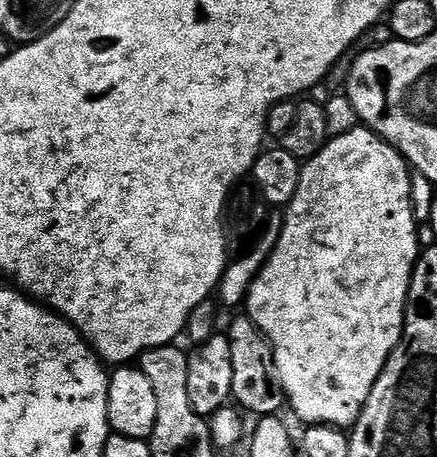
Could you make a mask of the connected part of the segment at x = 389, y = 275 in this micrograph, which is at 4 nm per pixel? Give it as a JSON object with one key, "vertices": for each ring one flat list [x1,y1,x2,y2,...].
{"vertices":[[362,124,343,135,332,137,325,144,325,148,321,148,321,152,317,152,312,158,302,163,302,168,301,180,297,184,297,196,293,196,291,203,285,207,280,239,277,240,276,247,273,248,267,262,252,282,245,301,245,309,247,308,245,314,253,320,253,324,257,324,257,328,266,336,273,348,273,360,281,376,283,397,289,410,291,406,292,412,307,426,351,428,361,416,369,400,369,392,373,392,373,384,377,384,377,376,381,376,389,356,395,351,403,335,411,274,415,271,415,264,421,253,420,227,413,216,411,203,412,171,406,160,388,142,384,142,382,138]]}

